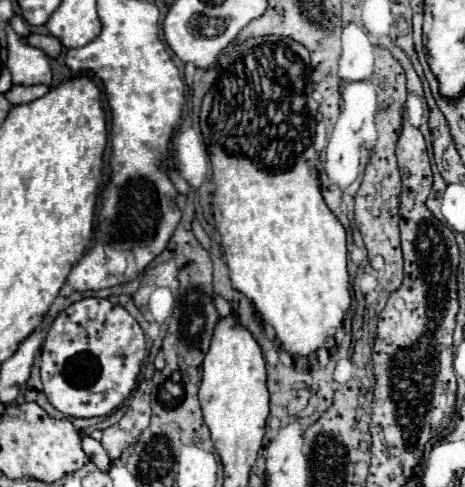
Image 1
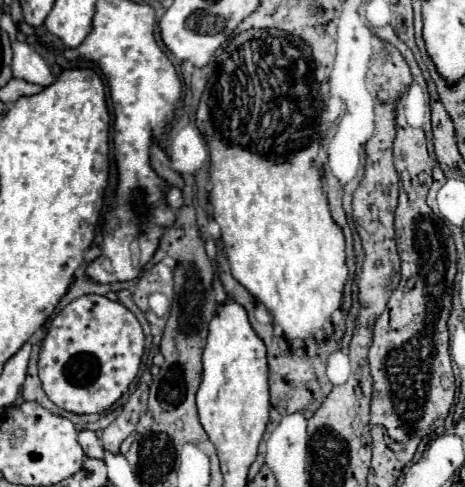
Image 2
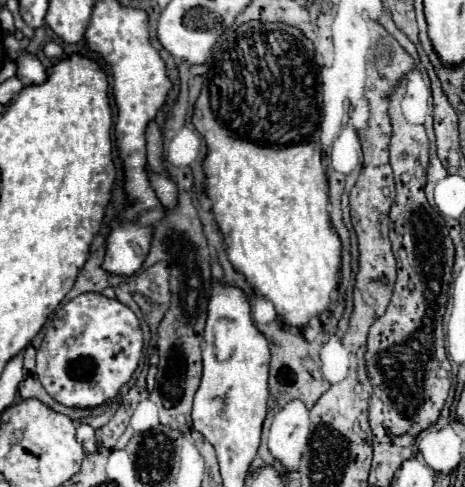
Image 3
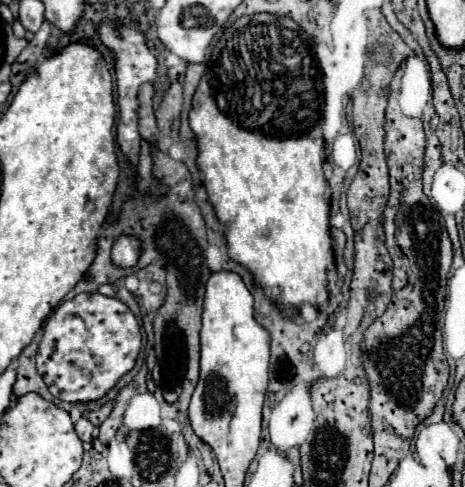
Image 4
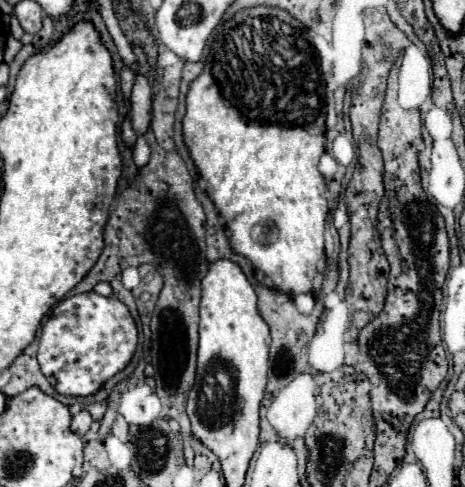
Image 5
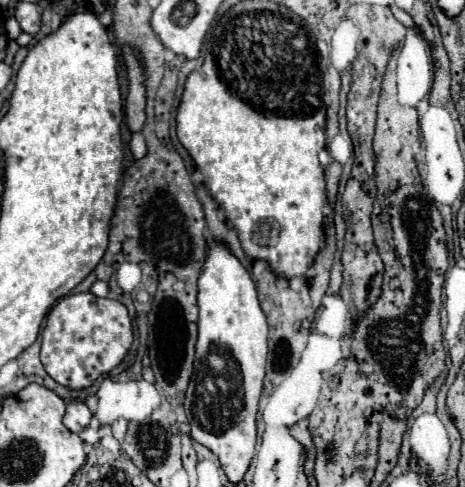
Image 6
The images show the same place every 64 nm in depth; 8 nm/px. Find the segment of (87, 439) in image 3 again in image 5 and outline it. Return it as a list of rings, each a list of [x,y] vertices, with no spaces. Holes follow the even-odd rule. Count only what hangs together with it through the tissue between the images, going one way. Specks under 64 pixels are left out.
[[[82,410],[82,412],[78,412],[74,418],[72,418],[72,432],[74,434],[78,434],[78,436],[84,436],[88,430],[90,430],[90,424],[92,424],[92,418],[90,418],[90,414],[86,412],[86,410]]]

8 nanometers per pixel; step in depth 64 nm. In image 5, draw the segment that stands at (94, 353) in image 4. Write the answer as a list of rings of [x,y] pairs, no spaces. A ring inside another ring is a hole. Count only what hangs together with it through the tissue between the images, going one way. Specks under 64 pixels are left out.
[[[84,292],[70,296],[54,306],[46,324],[42,326],[40,348],[38,348],[38,364],[46,380],[56,388],[62,396],[92,396],[96,394],[106,380],[124,370],[138,346],[138,330],[132,314],[118,298],[106,298],[96,292]]]

